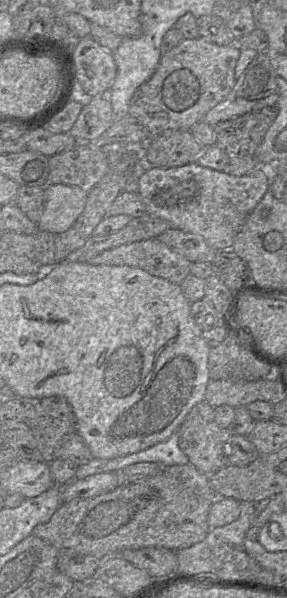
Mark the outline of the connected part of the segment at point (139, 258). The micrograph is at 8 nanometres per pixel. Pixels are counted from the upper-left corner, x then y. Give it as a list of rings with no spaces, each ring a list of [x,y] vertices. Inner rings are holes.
[[[157,237],[123,244],[118,247],[105,250],[91,257],[86,262],[93,265],[127,265],[136,267],[178,285],[180,285],[191,273],[192,265],[185,256],[161,242]]]

